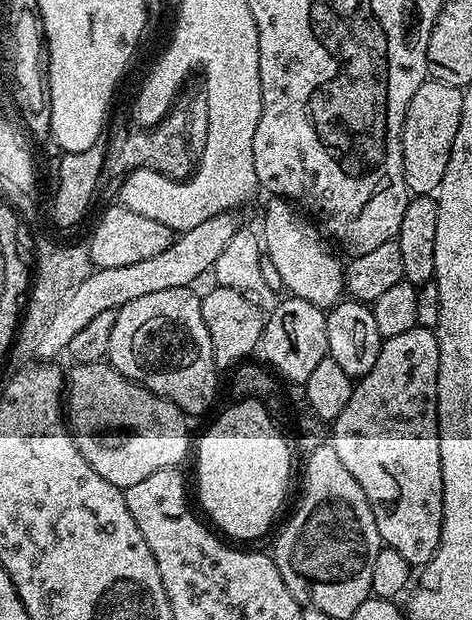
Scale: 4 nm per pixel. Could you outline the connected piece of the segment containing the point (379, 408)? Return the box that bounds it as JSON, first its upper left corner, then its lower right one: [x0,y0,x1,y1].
[331,326,443,569]

